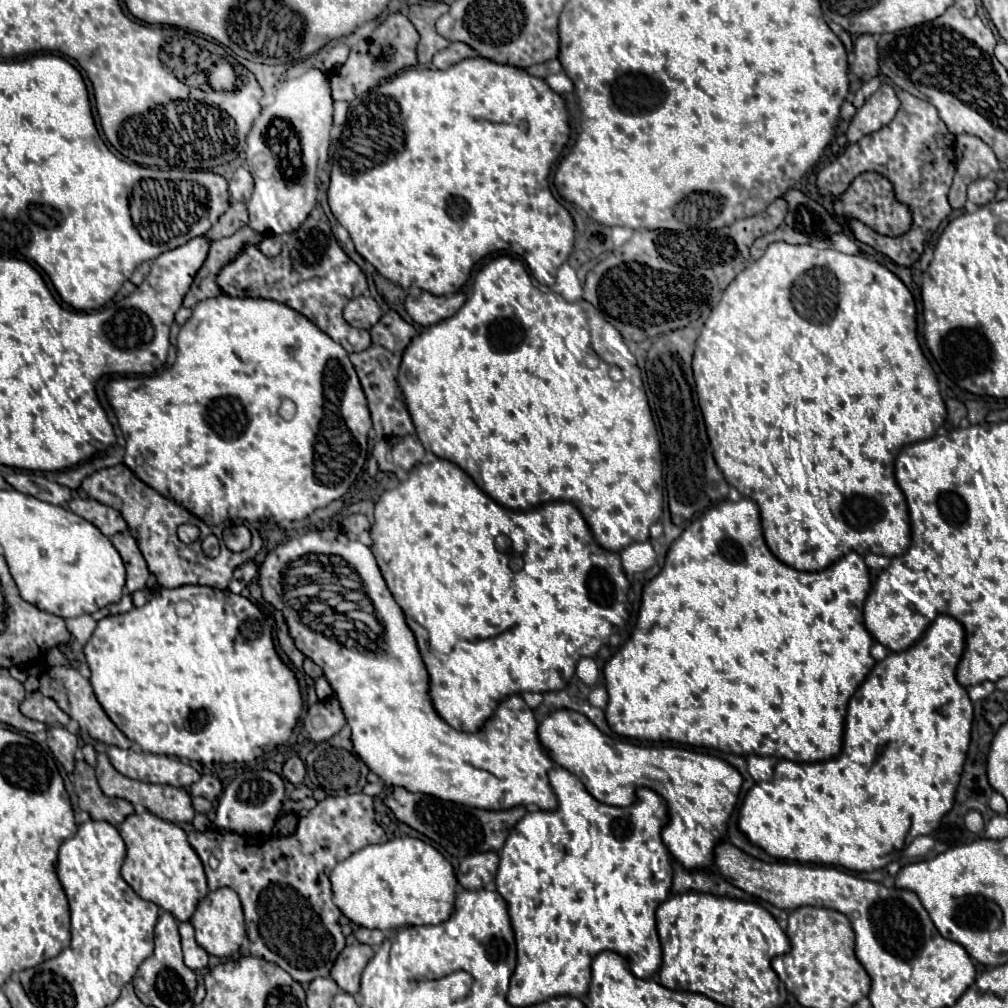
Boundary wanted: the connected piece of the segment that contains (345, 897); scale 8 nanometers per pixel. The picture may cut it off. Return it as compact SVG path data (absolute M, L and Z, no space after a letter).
M414 837L368 845L330 873L336 907L352 923L368 929L398 929L404 925L440 925L454 911L456 877L452 865L434 847Z

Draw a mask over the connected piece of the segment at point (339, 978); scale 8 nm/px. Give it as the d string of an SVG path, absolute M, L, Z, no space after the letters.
M354 943L344 947L344 951L338 955L330 977L338 983L338 987L350 995L356 995L360 989L360 975L374 955L374 949L370 945Z

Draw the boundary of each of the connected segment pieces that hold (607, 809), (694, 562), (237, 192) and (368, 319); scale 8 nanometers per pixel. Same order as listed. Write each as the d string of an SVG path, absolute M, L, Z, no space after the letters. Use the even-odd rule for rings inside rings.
M556 765L548 771L550 777L550 785L558 797L558 807L554 811L534 811L534 813L526 813L520 823L516 823L516 827L512 829L512 833L508 835L502 853L500 853L500 865L498 865L498 873L496 873L496 887L498 893L506 899L508 903L508 913L510 913L510 921L512 921L512 929L516 933L516 945L518 945L518 961L516 961L516 969L512 973L510 979L510 991L508 991L508 1003L512 1007L528 1007L540 1001L546 1001L554 995L570 995L570 997L584 997L588 993L588 983L590 983L590 961L600 953L600 951L616 951L618 955L622 955L628 963L630 969L634 971L636 977L646 979L650 977L654 971L658 971L660 963L662 963L662 949L660 949L660 941L658 941L658 933L656 933L656 921L654 921L654 911L656 907L668 899L670 893L670 885L672 885L673 871L670 867L670 851L666 849L666 845L662 843L660 831L666 823L666 805L664 799L660 795L656 795L656 791L640 787L636 789L636 801L630 807L612 807L612 805L604 805L600 801L596 801L582 785L582 781L572 775L568 769Z
M742 497L740 501L720 501L718 505L714 505L714 507L710 507L702 517L698 517L696 521L692 521L686 529L684 529L684 533L670 545L670 549L668 549L668 553L666 553L666 561L664 561L664 567L662 567L662 571L642 589L642 603L640 603L640 611L638 611L638 621L636 621L636 627L634 627L634 631L632 631L632 635L630 635L630 639L620 647L620 651L604 665L604 681L606 681L606 691L608 691L608 703L605 709L606 721L608 722L610 729L614 731L614 733L618 733L618 735L624 735L624 737L632 738L632 739L648 739L648 741L652 742L668 742L674 743L678 745L691 745L694 747L710 747L710 749L718 749L718 751L722 751L722 753L734 753L734 755L742 755L742 757L746 757L746 755L762 755L762 757L776 757L776 759L790 759L790 761L798 761L798 763L812 763L812 761L826 761L826 759L832 759L832 757L836 757L838 753L840 753L840 749L842 749L842 735L844 735L844 717L846 717L846 707L848 707L848 699L854 695L854 691L860 687L860 683L868 677L868 673L872 671L872 667L874 667L874 659L870 657L870 647L872 647L872 643L874 643L874 639L872 639L872 635L866 631L866 627L864 627L864 619L862 619L862 607L864 607L864 599L866 599L866 595L868 595L868 591L870 591L870 575L868 575L868 567L866 567L866 563L864 563L864 559L858 555L858 553L854 553L854 551L850 551L848 555L844 555L844 557L840 557L836 563L832 563L830 567L826 567L826 569L822 569L822 571L814 571L814 573L808 573L808 571L796 571L796 569L792 569L792 567L788 567L788 565L784 565L782 561L778 561L772 553L770 553L770 549L766 547L766 543L764 543L764 537L762 537L762 527L760 527L760 511L758 511L758 505L752 501L752 499L748 499L748 497ZM668 629L672 629L672 637L668 639L666 635L658 635L658 639L654 641L654 637L650 637L650 633L666 633Z
M238 167L234 177L228 183L228 191L236 201L248 201L254 191L254 179L246 167Z
M360 295L344 307L344 319L350 325L360 327L360 329L370 329L372 325L378 323L380 317L382 317L382 311L378 303L368 295Z

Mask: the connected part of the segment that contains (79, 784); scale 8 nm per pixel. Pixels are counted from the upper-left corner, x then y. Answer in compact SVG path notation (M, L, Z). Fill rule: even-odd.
M80 759L76 761L74 769L74 789L80 799L80 809L86 811L92 819L104 819L112 825L120 825L128 815L134 813L132 803L126 799L106 797L96 783L94 769Z

